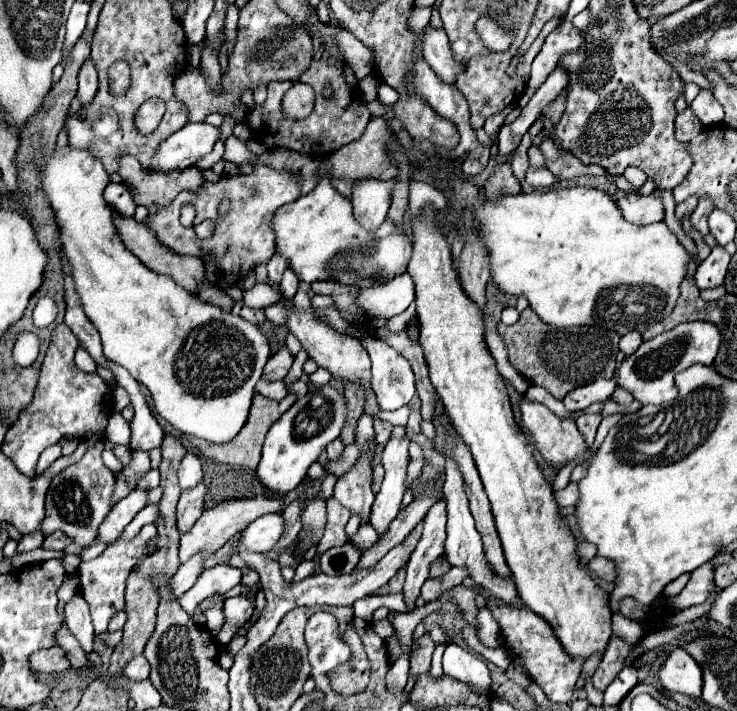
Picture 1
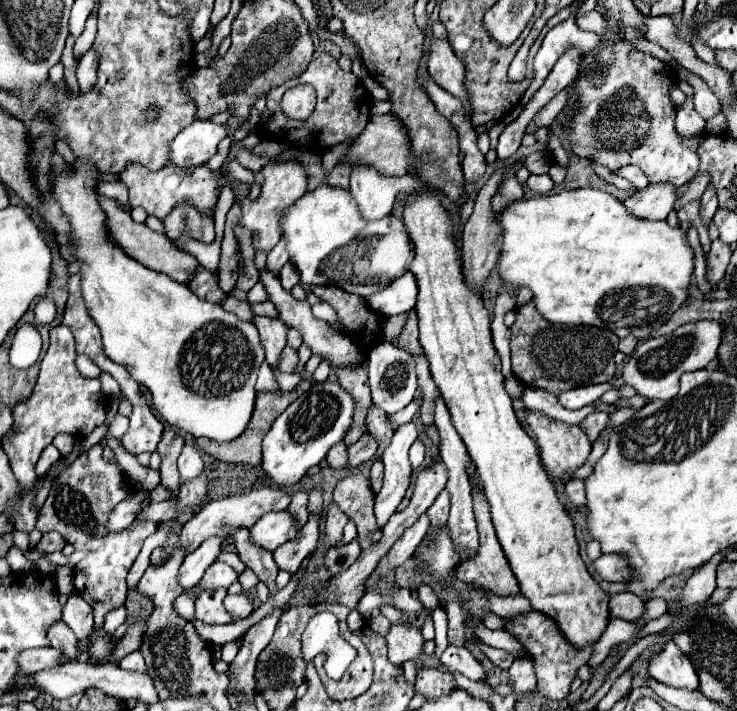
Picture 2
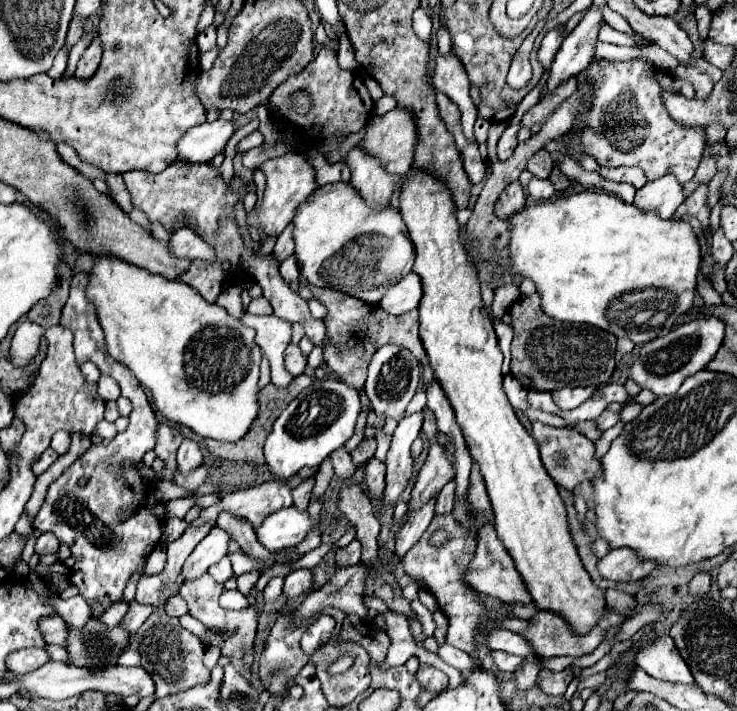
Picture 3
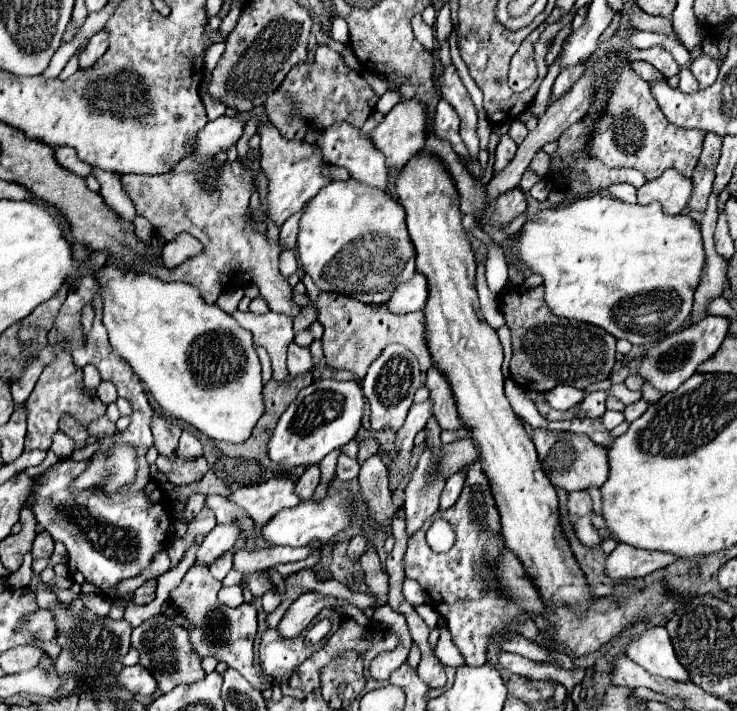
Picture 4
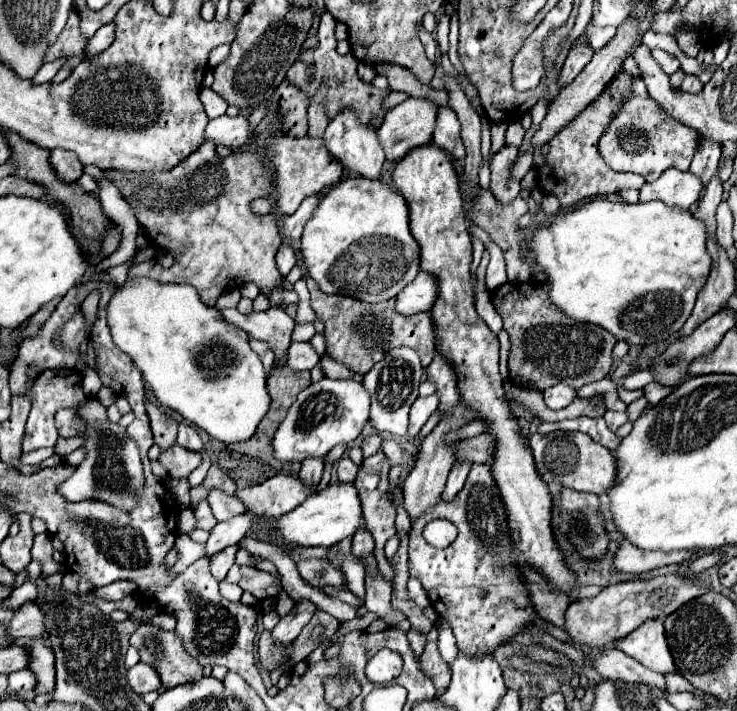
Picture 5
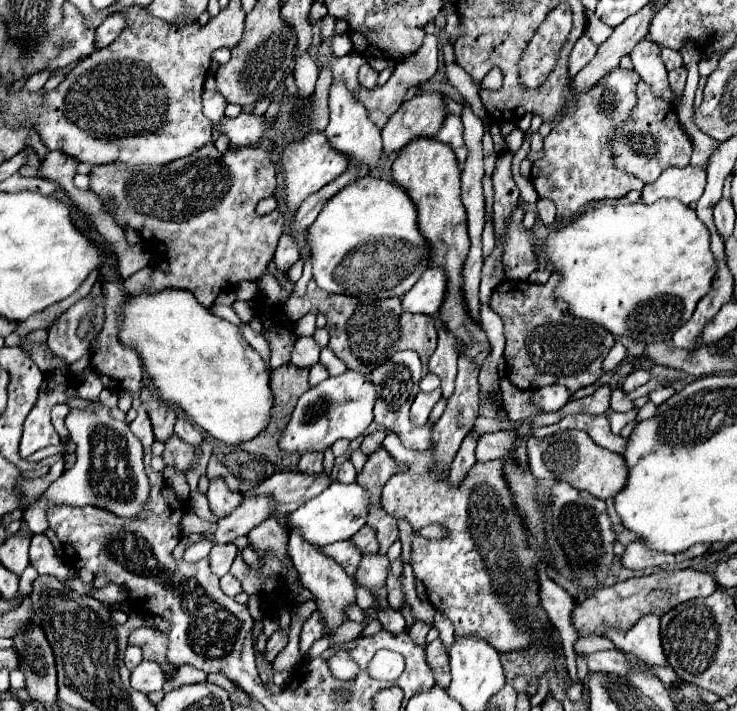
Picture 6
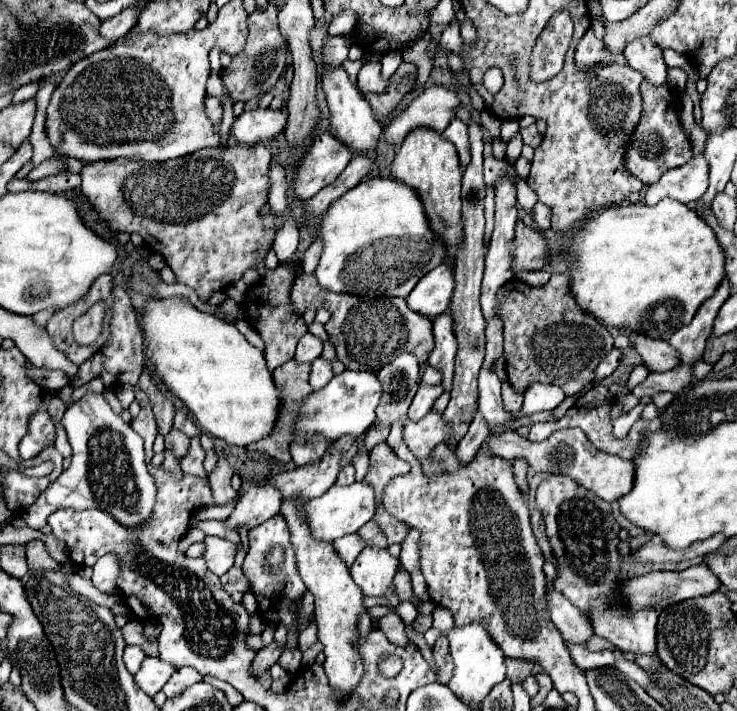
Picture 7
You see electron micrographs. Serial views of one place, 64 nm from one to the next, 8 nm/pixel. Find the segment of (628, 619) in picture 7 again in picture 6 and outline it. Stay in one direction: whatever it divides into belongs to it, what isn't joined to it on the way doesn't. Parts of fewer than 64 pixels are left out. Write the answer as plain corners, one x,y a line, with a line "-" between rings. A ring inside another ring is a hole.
644,616
634,628
628,632
608,630
604,632
616,648
622,652
628,652
642,660
648,666
668,666
668,660
664,656
662,638
660,638
660,618
658,616

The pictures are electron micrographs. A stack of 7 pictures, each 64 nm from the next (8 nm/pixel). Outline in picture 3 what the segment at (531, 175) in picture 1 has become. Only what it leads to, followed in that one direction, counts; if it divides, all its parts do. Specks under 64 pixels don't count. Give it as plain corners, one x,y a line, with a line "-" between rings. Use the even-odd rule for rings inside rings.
532,178
528,184
528,192
534,200
548,200
554,196
554,184
548,178

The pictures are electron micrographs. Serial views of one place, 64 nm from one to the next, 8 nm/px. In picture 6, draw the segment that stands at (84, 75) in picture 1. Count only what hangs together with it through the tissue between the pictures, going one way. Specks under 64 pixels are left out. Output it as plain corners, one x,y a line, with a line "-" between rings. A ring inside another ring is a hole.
120,12
108,16
98,28
96,28
96,48
104,48
116,40
120,30
124,28
124,16

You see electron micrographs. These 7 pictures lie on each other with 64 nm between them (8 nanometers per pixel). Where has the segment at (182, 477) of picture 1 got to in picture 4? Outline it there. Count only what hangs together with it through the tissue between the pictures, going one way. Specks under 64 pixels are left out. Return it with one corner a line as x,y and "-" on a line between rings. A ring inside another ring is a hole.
182,432
182,436
180,436
180,446
178,446
176,454
178,454
180,458
184,458
184,460
194,460
194,458
198,458
198,456
202,454
202,444
200,444
200,440
198,440
194,434

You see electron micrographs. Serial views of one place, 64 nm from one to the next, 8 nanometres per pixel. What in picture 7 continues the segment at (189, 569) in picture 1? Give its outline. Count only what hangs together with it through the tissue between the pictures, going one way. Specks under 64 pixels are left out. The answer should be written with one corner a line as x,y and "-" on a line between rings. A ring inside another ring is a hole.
254,486
242,494
242,500
238,500
232,514
224,520
224,526
232,530
256,528
270,516
276,516
280,512
280,506
282,496
276,488

